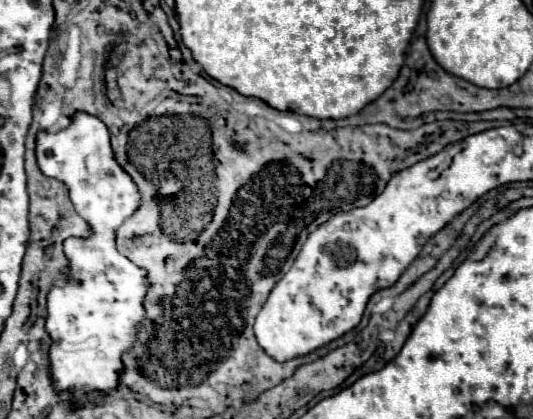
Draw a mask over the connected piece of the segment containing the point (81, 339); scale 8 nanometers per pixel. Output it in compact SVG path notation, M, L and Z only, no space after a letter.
M75 113L71 117L71 125L59 133L45 133L37 135L37 163L43 175L53 177L67 185L69 199L75 205L75 211L87 221L91 235L89 237L69 237L65 241L65 257L69 261L67 283L53 285L47 293L47 321L45 331L51 337L49 349L49 377L53 381L53 389L57 393L105 393L111 395L119 385L119 375L123 369L121 357L133 349L133 341L137 339L139 325L145 319L145 293L149 291L149 281L145 269L137 267L125 255L121 255L115 247L115 233L121 223L131 217L139 207L139 189L131 181L131 177L117 165L111 143L109 131L97 117L89 113Z

